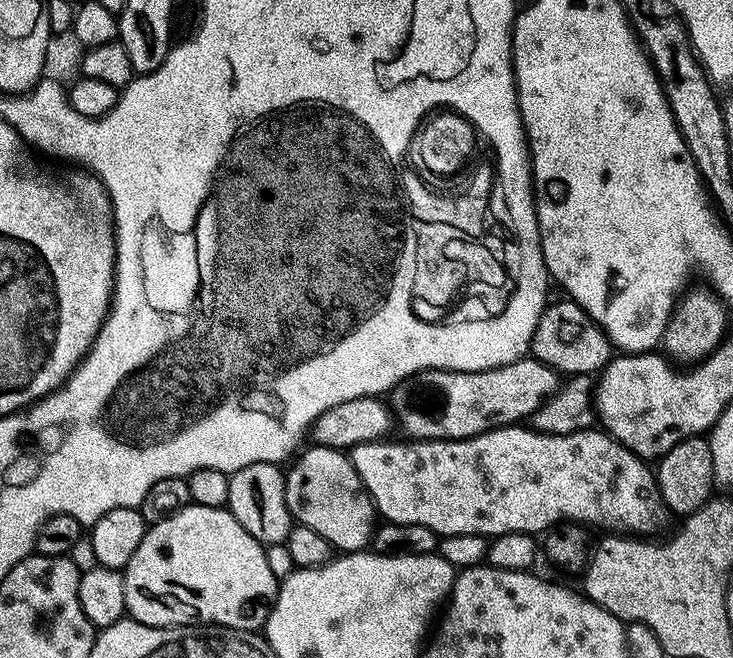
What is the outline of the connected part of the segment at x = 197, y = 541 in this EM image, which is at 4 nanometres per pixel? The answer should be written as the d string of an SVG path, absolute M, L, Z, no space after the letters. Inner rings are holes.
M190 503L186 510L178 510L170 518L151 525L145 531L134 558L123 569L126 590L126 612L131 619L172 628L175 624L198 624L217 628L237 628L255 632L268 623L272 605L276 603L278 581L266 562L265 545L259 544L251 534L232 517L227 507L198 506Z

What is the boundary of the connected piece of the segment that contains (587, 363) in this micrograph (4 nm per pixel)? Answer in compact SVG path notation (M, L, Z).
M560 298L557 304L552 302L545 307L538 318L530 352L537 360L568 378L599 374L614 355L608 335L589 318L582 306L567 298Z

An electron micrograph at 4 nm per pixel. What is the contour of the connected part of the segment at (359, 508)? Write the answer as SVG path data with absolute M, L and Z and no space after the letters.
M321 444L306 448L291 461L292 469L287 469L284 478L286 506L293 521L322 534L322 538L341 553L367 549L378 527L378 513L351 459L338 448Z

